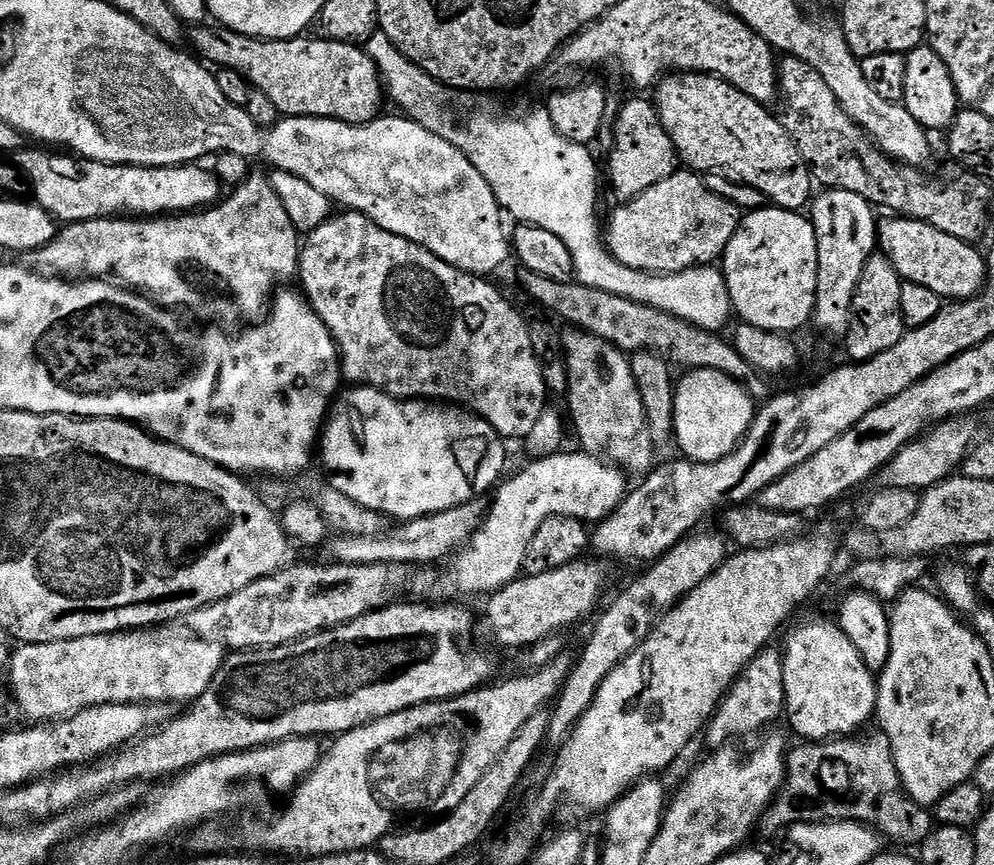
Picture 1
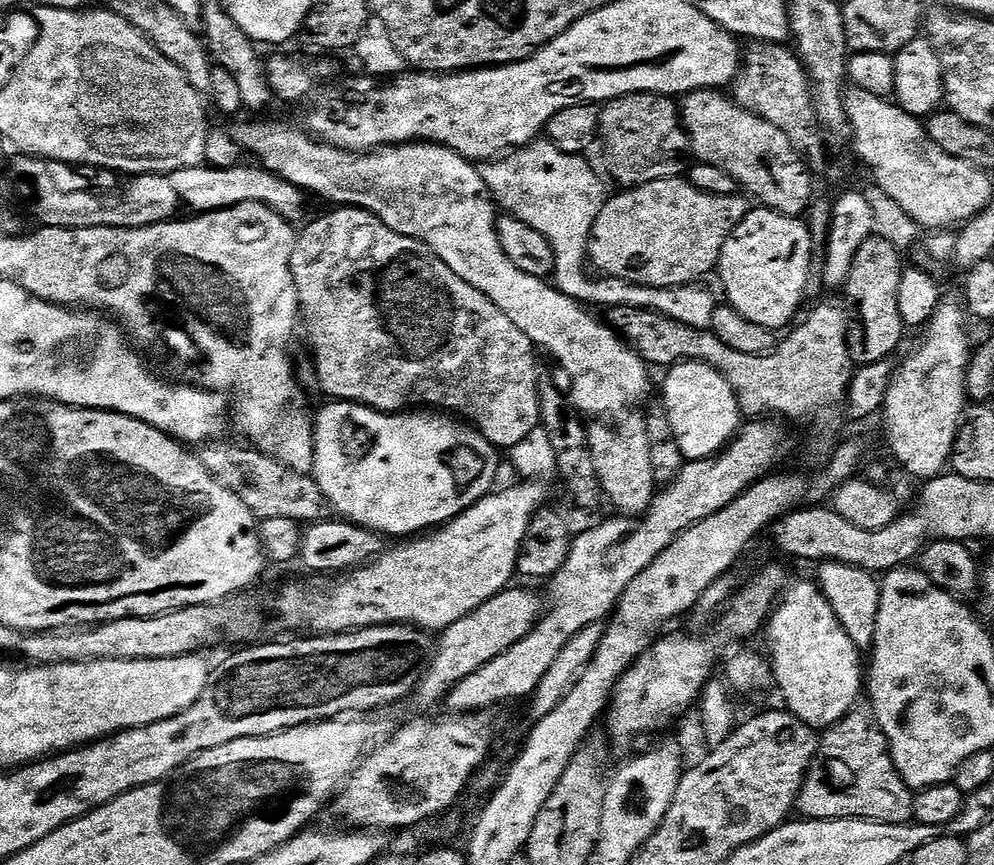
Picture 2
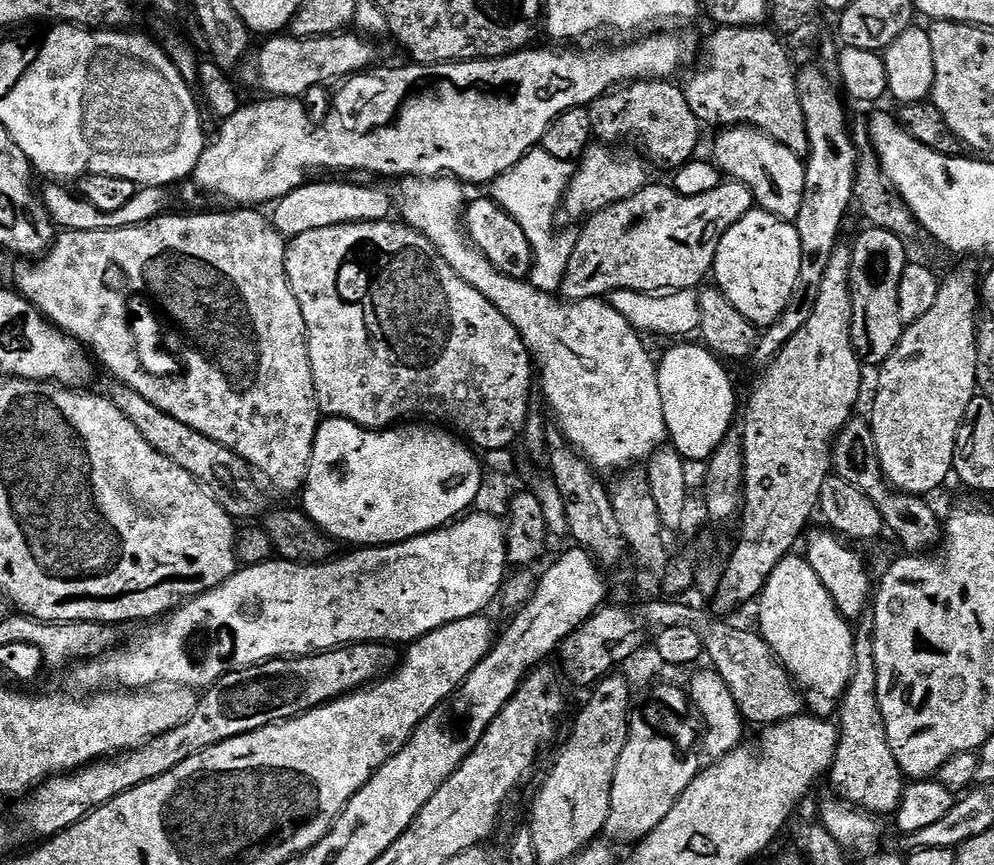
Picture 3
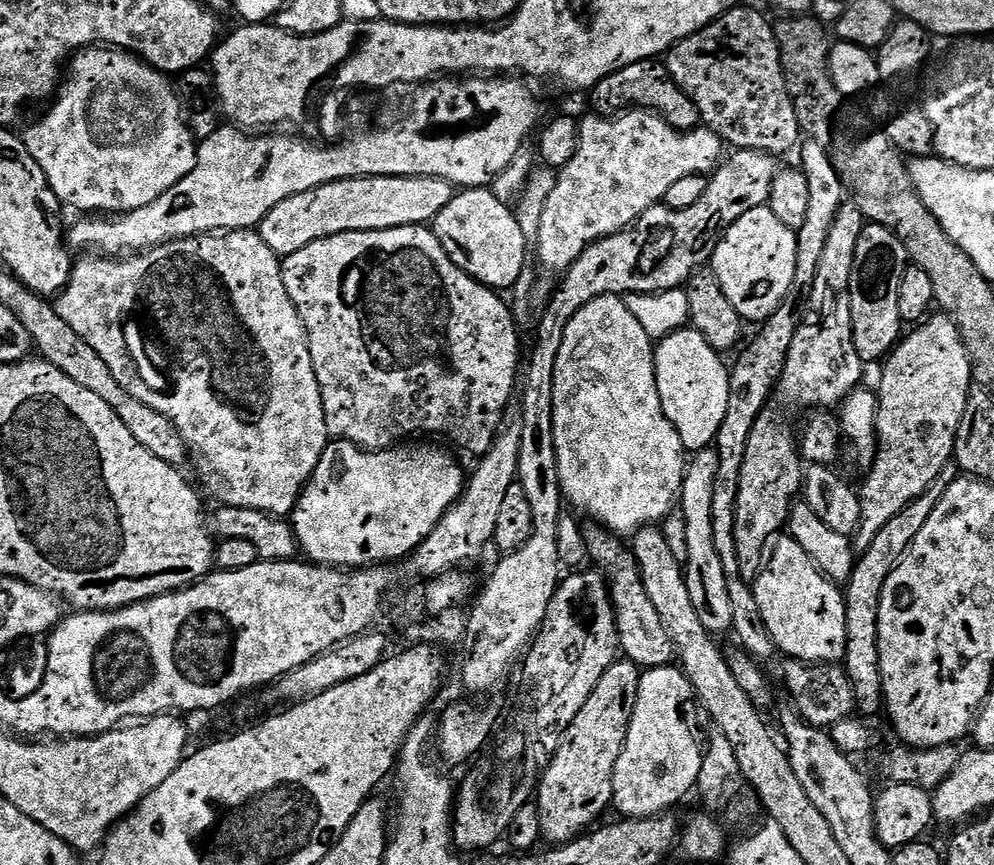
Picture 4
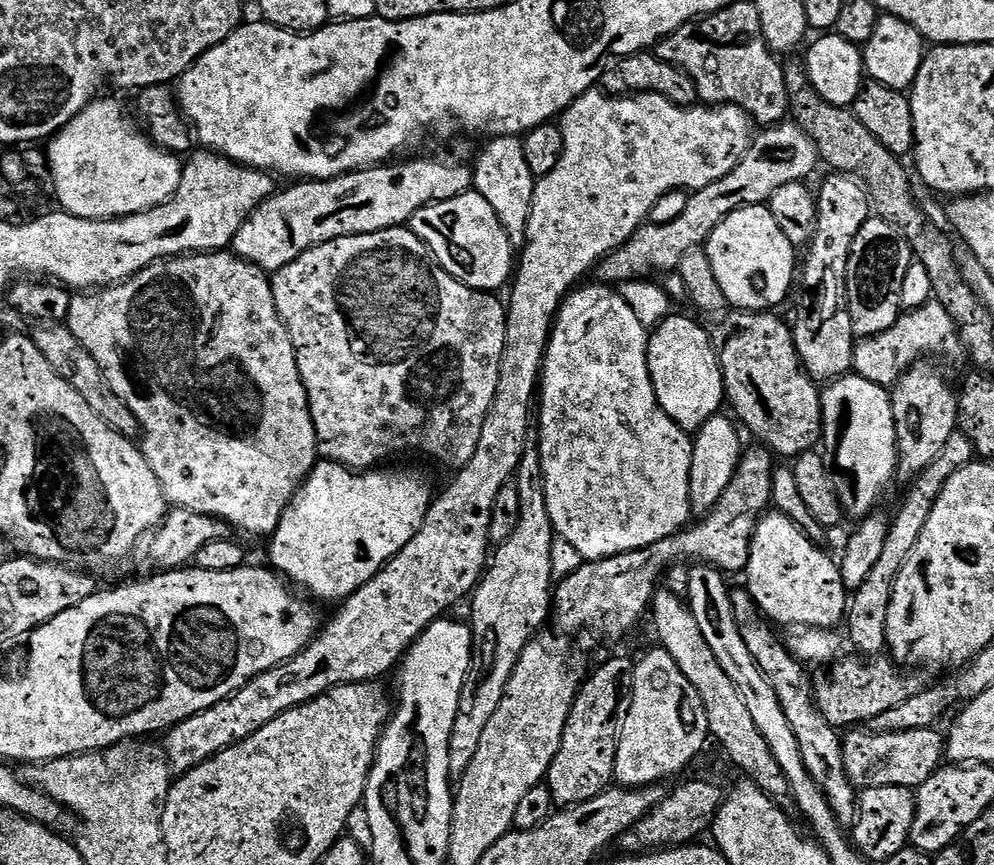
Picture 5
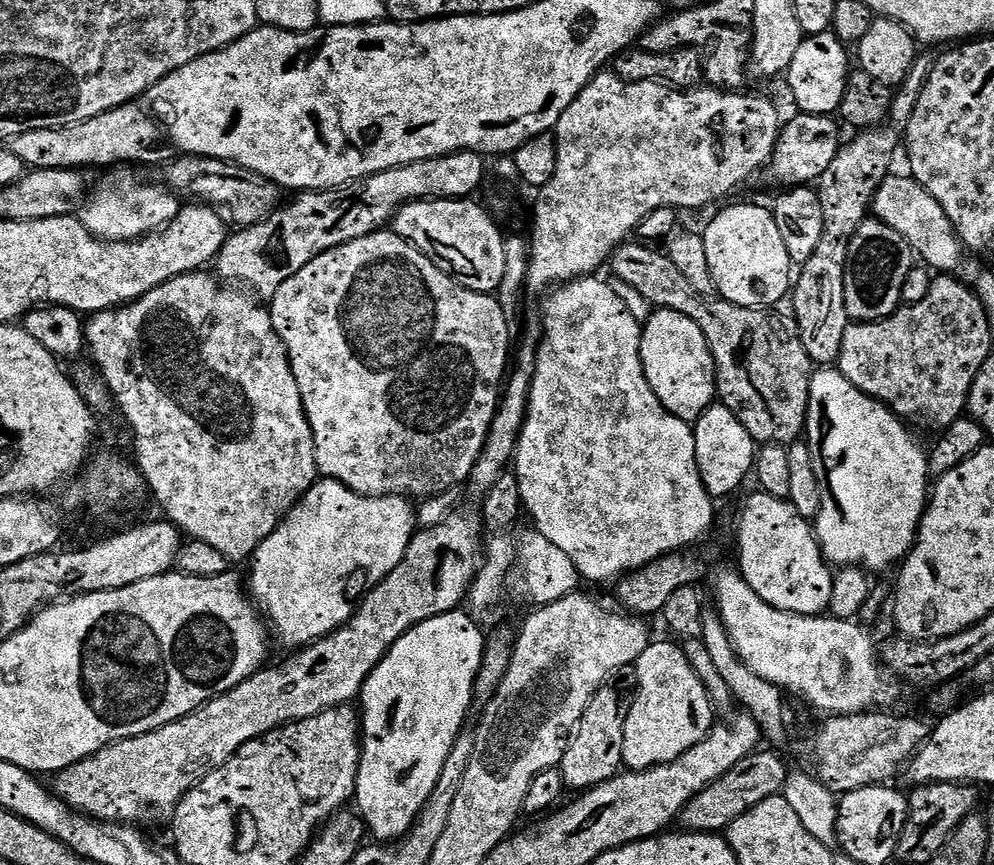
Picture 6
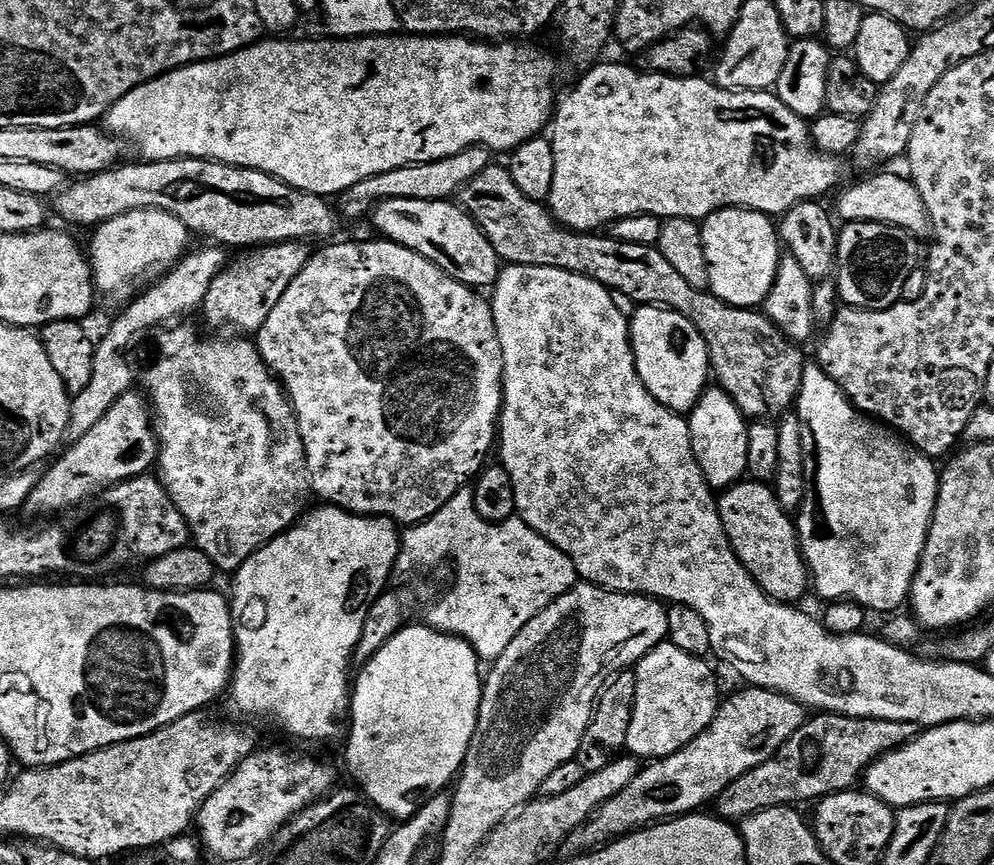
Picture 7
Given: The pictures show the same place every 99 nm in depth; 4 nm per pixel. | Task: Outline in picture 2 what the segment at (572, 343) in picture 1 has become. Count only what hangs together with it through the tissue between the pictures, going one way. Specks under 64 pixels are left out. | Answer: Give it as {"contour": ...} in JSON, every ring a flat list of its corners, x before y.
{"contour":[[629,415,624,425,615,432,612,428,607,428,607,423,596,422,587,429,589,452,593,456,594,470,600,479,600,490,606,497,607,503,610,502,616,507,617,513,639,518,648,511,652,505,653,498,656,497,658,485,654,478,654,466,650,466,650,438,648,437,648,425,643,419]]}

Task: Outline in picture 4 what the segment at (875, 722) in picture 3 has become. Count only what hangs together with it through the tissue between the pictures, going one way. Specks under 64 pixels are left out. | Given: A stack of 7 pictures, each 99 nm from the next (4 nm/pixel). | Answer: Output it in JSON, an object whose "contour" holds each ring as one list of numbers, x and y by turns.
{"contour":[[949,462,930,482,930,486,921,496,914,498,910,506,898,510,886,526,878,532,874,542,867,551,861,553,853,566,852,576,849,577,843,589,844,605,846,606,846,650,842,667,854,686,854,696,859,711,865,717,881,715,884,708,884,687,882,686,882,670,880,669,880,655,878,654,878,606,882,606,882,586,886,586,886,578,894,574,894,570,902,562,902,558,910,550,914,538,918,538,918,530,926,526,926,518,934,514,938,502,942,502,942,494,954,481,961,479,960,468,954,462]]}

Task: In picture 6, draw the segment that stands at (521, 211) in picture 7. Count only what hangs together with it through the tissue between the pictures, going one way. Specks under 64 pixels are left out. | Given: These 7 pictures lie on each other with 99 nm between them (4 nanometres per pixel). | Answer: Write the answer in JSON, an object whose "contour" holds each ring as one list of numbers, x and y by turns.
{"contour":[[625,242,612,252,610,261,610,269,614,275,620,279,619,283,623,286,630,286,632,290,638,290,638,294,642,294,642,298,646,298,646,302,652,304,653,309,659,310,662,308,669,308,678,314,686,314,686,318,690,318,694,322,698,322,698,330,702,330,702,334,708,340,710,346,710,354,714,358,714,366,716,367,716,395,728,407,730,414,734,414,734,418,738,418,738,422,742,422,742,426,746,426,746,430,750,434,750,438,755,440,757,445,783,445,791,446,805,435,808,426,808,403,810,402,810,382,812,381,812,374,814,365,810,354,806,354,806,346,802,346,802,338,800,331,796,325,795,319,791,315,779,316,779,311,769,310,766,308,743,308,737,304,732,304,729,300,723,298,709,298,700,295,694,290,694,286,690,286,689,280,678,271,674,266,674,262,670,262,670,258,663,251,655,252,655,247,649,246,644,242]]}

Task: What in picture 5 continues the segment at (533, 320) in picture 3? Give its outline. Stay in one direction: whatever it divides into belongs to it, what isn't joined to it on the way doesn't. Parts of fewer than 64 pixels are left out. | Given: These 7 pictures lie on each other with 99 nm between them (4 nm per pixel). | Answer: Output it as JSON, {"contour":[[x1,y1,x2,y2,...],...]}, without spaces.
{"contour":[[596,286,588,297,580,296,576,300,576,309,572,312,572,329,568,332,568,341,564,344,564,357,557,362,556,368,545,367,542,372,542,401,538,406,538,428,540,424,540,444,538,451,544,470,546,486,546,504,550,510,550,520,559,539,570,542,578,550,581,561,610,559,611,556,626,554,648,548,652,543,661,542,664,538,679,532,689,523,688,516,693,515,692,495,690,494,690,466,692,465,693,437,684,432,667,414,660,410,656,401,654,386,648,369,649,329,638,322,634,310,626,306,619,291]]}

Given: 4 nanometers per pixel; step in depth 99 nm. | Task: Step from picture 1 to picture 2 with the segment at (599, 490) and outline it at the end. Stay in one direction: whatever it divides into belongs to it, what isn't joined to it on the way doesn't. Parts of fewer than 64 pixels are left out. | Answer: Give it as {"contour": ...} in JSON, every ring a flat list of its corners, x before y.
{"contour":[[517,482,513,488,508,488,505,492,499,490,493,491,491,494,481,498,474,506,470,506,461,516,455,516,449,520,447,524,437,527,429,534,423,535,421,538,412,538,407,542,400,542,397,548,389,547,383,554,371,560,369,564,362,568,354,568,351,572,341,575,331,584,331,579,324,578,321,584,304,584,299,588,296,584,288,584,280,592,280,597,276,600,276,608,280,611,280,616,284,619,284,624,288,628,301,628,304,634,319,634,322,636,336,636,340,632,357,632,359,628,373,628,379,624,411,624,421,630,443,630,451,626,454,622,458,622,458,618,462,618,466,614,470,614,474,610,478,610,478,606,482,606,482,602,486,602,490,598,494,598,498,593,504,591,513,583,512,576,517,575,516,563,518,562,518,554,520,553,520,543,522,538,526,538,526,530,530,526,530,522,534,518,534,514,545,507,544,500,545,485,540,482]]}

